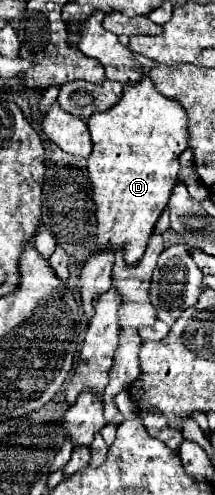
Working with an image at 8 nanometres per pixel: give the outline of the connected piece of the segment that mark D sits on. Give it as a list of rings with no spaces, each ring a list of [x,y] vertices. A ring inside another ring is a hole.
[[[142,78],[136,86],[124,86],[124,94],[116,106],[108,112],[92,114],[88,120],[94,150],[86,160],[86,170],[92,184],[92,200],[96,204],[96,246],[92,254],[102,250],[124,250],[124,262],[136,266],[146,250],[148,238],[164,212],[172,186],[176,186],[176,174],[180,170],[178,156],[188,148],[188,118],[184,108],[170,98],[162,98],[152,86],[150,78]]]

